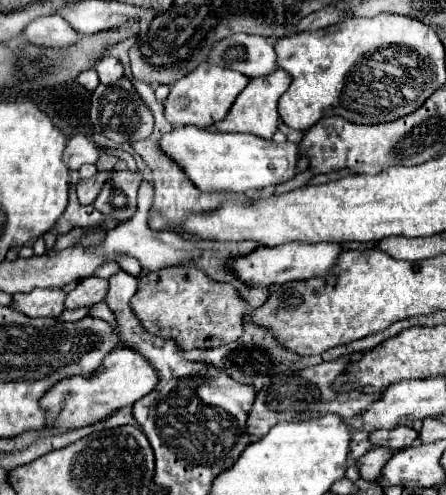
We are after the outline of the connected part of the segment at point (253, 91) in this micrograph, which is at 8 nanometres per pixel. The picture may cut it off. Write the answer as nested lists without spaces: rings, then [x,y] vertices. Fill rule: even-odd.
[[[277,70],[273,74],[261,76],[261,78],[253,78],[245,90],[237,96],[237,100],[233,102],[231,110],[227,112],[227,116],[221,122],[215,122],[215,128],[219,132],[249,132],[261,138],[271,140],[273,134],[277,132],[277,124],[279,124],[279,112],[277,112],[277,102],[281,98],[281,94],[289,88],[291,84],[291,76],[285,70]]]

